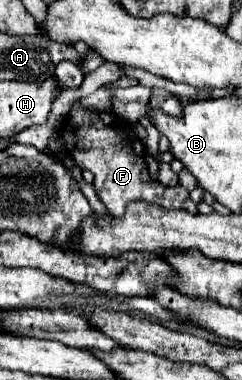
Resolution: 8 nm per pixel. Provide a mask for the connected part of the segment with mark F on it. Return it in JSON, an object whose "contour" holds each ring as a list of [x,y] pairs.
{"contour":[[[75,103],[73,109],[69,111],[65,131],[61,133],[61,137],[69,151],[77,149],[77,165],[81,169],[89,169],[95,175],[93,187],[97,189],[99,199],[105,203],[107,211],[113,217],[123,217],[127,205],[133,201],[147,201],[163,209],[183,209],[189,213],[199,213],[197,203],[191,201],[189,191],[185,187],[181,187],[180,184],[167,187],[149,177],[143,157],[145,155],[143,143],[133,135],[131,125],[123,123],[119,117],[115,117],[115,113],[107,111],[91,113]]]}

